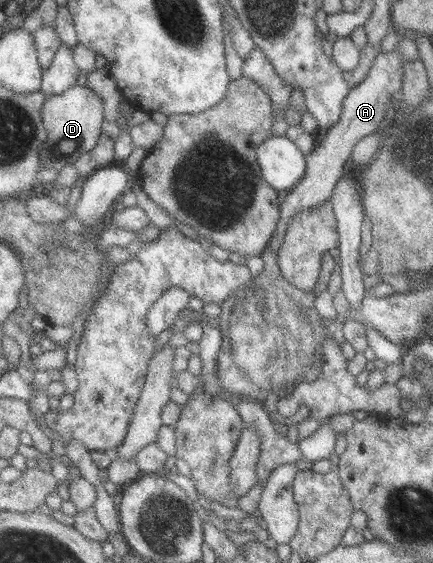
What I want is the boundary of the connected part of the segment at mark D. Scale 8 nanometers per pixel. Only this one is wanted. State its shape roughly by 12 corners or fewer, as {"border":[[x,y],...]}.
{"border":[[75,85],[48,97],[44,168],[63,170],[96,148],[103,99]]}

